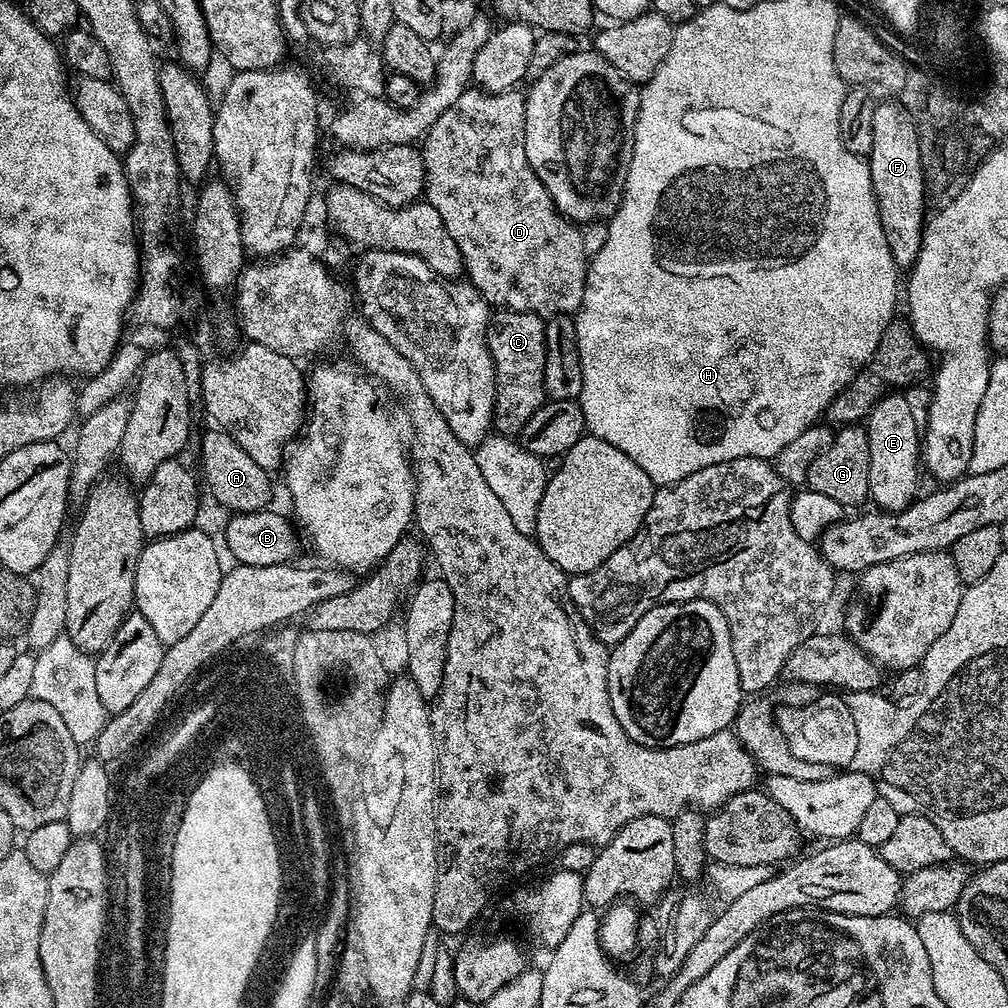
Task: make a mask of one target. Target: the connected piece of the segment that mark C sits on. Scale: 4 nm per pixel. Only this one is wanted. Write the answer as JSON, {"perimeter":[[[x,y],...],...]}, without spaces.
{"perimeter":[[[500,310],[491,317],[488,326],[488,349],[496,375],[496,409],[492,422],[497,433],[509,438],[520,434],[527,420],[546,403],[545,323],[545,317],[534,312]]]}

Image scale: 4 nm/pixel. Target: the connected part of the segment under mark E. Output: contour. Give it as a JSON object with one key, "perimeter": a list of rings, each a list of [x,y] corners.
{"perimeter":[[[886,394],[872,407],[866,417],[868,441],[870,442],[870,486],[868,494],[873,504],[880,510],[909,508],[917,499],[920,488],[920,472],[916,467],[922,464],[922,428],[914,422],[912,407],[904,394]]]}

